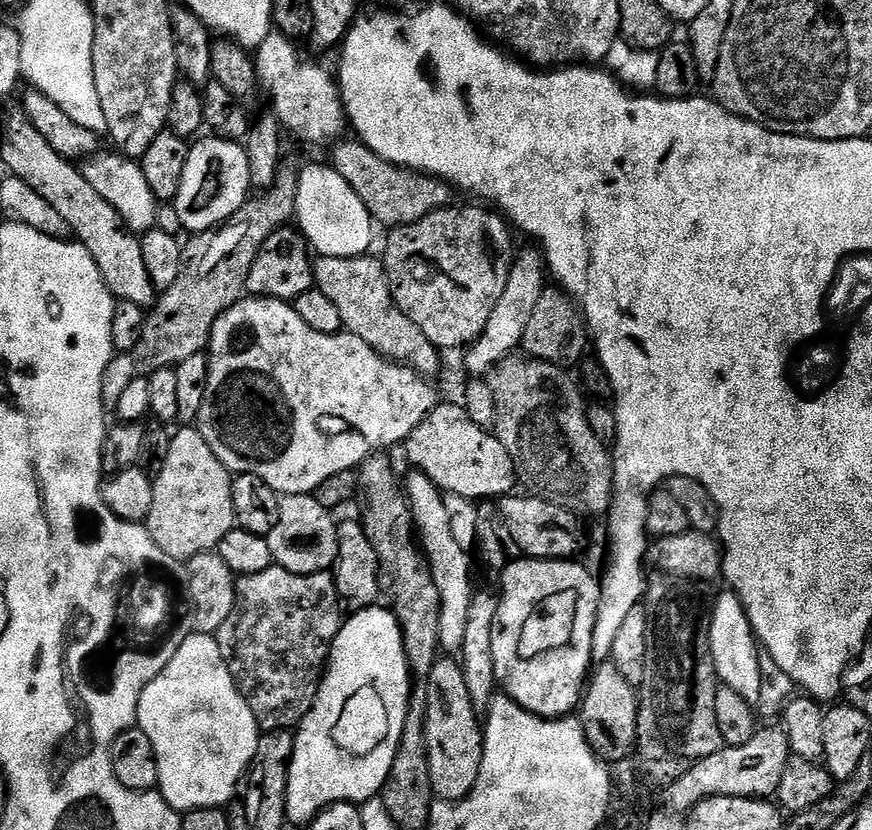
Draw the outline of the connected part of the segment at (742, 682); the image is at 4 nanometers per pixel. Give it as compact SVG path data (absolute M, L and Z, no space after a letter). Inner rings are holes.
M724 590L717 600L710 604L712 621L710 622L710 654L714 658L714 670L717 681L723 687L734 690L746 698L753 706L759 705L762 698L762 666L760 665L761 645L756 638L750 618L737 598L735 592Z

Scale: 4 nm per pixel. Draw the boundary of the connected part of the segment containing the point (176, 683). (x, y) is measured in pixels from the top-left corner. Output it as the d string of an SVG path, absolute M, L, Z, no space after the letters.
M212 634L190 635L186 638L186 642L182 642L182 646L178 646L178 654L174 654L174 658L170 658L166 670L162 670L162 674L155 676L146 686L146 690L142 690L142 698L138 702L138 710L136 711L136 724L144 731L146 738L150 738L150 746L154 746L154 754L158 758L158 791L160 797L174 811L181 814L187 814L199 808L224 808L231 805L236 799L236 787L239 786L244 773L248 771L262 735L250 706L246 706L242 694L236 689L234 678L222 658L222 650L218 646L215 635Z

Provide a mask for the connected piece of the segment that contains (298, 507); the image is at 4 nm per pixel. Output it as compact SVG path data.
M315 495L283 497L278 510L278 526L274 526L266 538L273 561L279 567L303 576L329 571L338 554L338 520L332 516L335 515L323 508Z

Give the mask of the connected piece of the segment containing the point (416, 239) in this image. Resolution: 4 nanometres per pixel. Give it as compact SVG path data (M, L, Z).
M456 207L438 208L418 222L391 229L387 233L388 249L382 253L394 302L407 314L410 322L414 322L414 326L418 326L418 330L422 330L422 334L426 334L426 338L430 338L430 342L441 350L463 349L473 343L472 320L476 326L482 326L490 314L494 314L494 306L498 306L498 298L502 298L502 290L506 290L514 259L513 233L499 211L487 207Z

